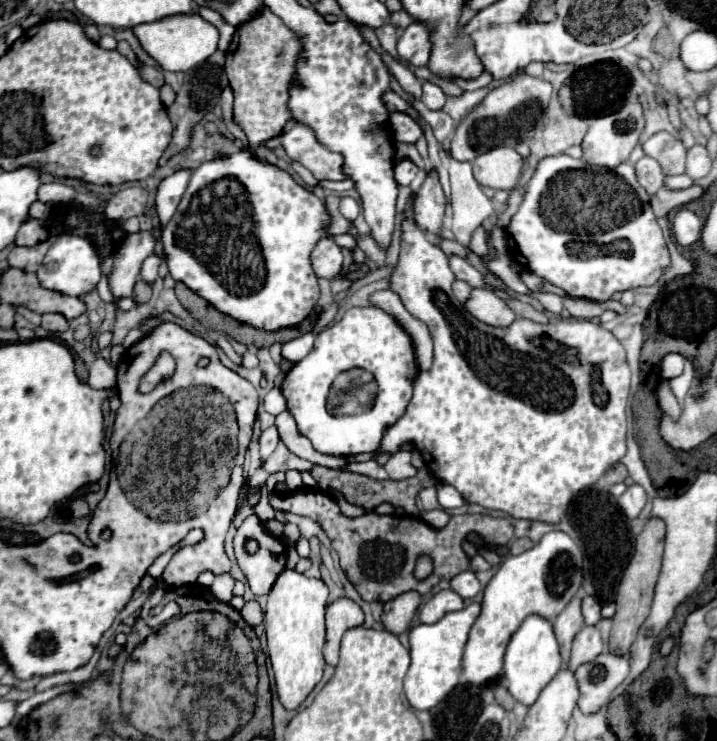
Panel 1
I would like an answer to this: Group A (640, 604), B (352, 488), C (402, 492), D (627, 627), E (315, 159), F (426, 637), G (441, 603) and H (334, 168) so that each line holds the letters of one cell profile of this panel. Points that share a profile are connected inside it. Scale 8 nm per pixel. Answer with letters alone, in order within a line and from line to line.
A D
B C
E H
F
G

